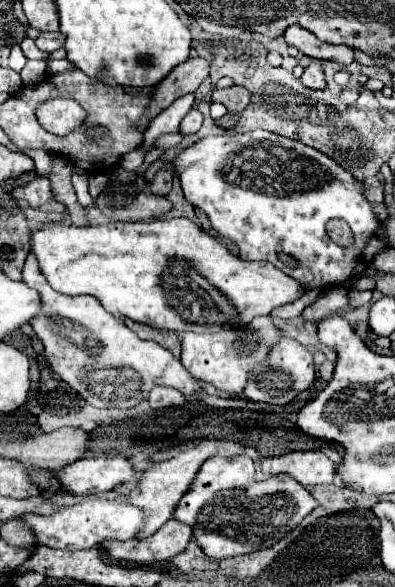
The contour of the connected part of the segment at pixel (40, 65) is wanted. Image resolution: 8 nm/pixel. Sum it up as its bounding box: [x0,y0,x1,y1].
[21,60,47,84]

